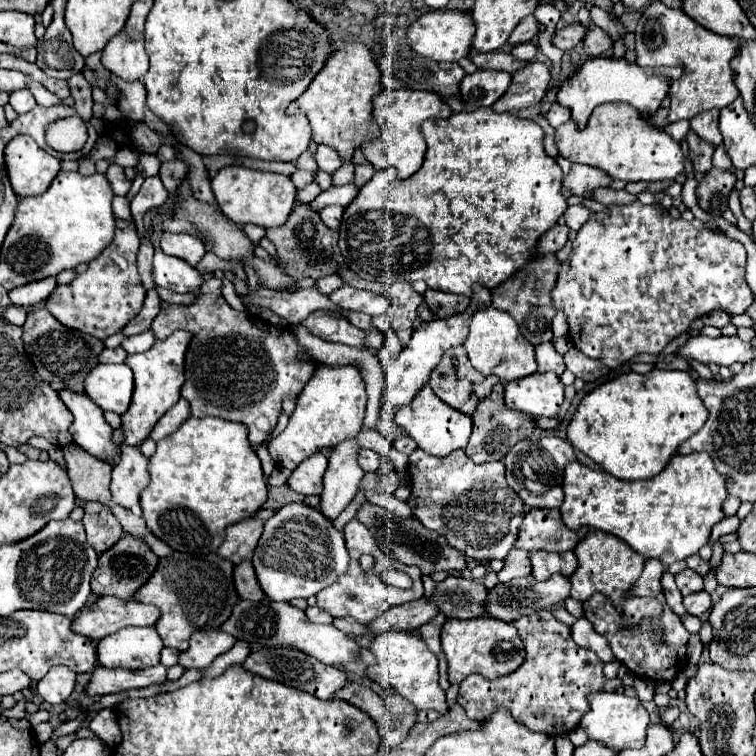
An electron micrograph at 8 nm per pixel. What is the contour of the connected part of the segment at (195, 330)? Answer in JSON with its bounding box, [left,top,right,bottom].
[153,279,315,447]

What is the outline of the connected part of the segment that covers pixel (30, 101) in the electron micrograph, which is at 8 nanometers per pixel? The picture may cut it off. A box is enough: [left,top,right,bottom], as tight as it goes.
[9,89,37,113]

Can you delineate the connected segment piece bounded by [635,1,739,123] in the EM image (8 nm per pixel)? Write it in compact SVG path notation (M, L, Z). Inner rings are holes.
M655 1L643 9L641 19L635 29L637 35L637 65L641 67L683 67L683 75L675 81L669 81L671 99L669 121L693 119L709 109L723 109L733 103L739 95L735 85L735 71L731 69L733 53L737 53L737 41L719 33L713 33L685 15L681 9L669 9L663 3Z

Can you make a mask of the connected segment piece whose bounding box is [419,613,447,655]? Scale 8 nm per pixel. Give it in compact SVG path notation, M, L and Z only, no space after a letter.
M439 613L439 615L435 615L429 623L425 623L423 627L419 627L419 635L421 635L421 639L427 643L427 647L429 647L435 655L441 653L439 631L441 631L441 627L443 627L445 621L447 621L447 617L445 617L443 613Z

